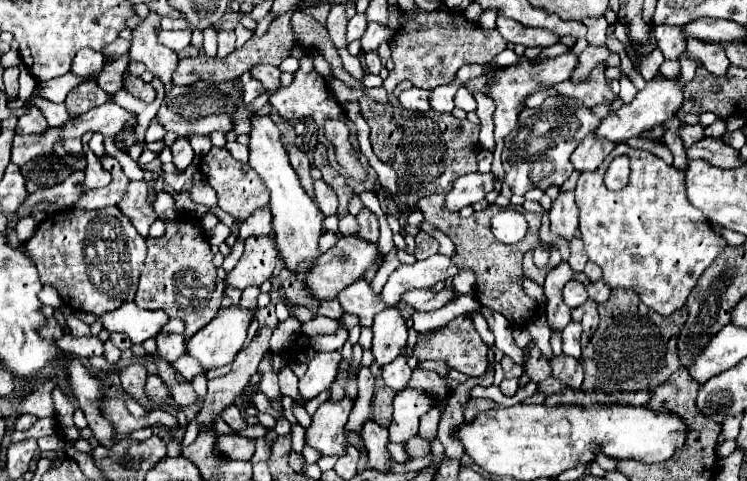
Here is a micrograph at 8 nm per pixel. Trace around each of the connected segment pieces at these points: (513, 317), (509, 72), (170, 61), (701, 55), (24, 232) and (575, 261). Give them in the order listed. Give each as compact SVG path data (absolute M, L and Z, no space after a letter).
M423 196L419 202L417 202L417 208L423 212L425 220L439 228L443 234L447 234L453 244L455 244L455 254L451 256L451 262L457 266L457 268L469 268L475 272L477 276L477 286L475 286L475 292L477 292L477 300L503 314L513 326L521 326L521 320L523 324L527 324L535 312L535 302L523 292L521 288L521 278L523 278L523 268L521 268L521 260L523 260L523 254L531 248L531 246L539 246L539 240L537 240L537 232L539 232L539 226L541 226L541 214L533 214L533 212L525 212L525 218L527 218L527 224L529 224L529 230L525 234L525 238L517 244L501 244L495 240L495 236L491 234L491 226L489 226L489 220L493 214L497 214L497 206L491 204L487 210L483 212L473 212L473 216L469 218L459 218L457 212L447 212L445 206L443 206L443 196Z
M561 54L557 58L541 58L539 62L533 62L525 56L519 56L517 64L511 66L501 66L495 68L487 80L487 96L497 104L497 110L493 114L495 120L495 142L497 146L493 151L493 164L491 172L495 175L496 180L503 182L505 171L502 167L501 152L503 152L503 138L511 134L519 126L519 112L525 108L525 102L531 94L555 86L559 82L565 82L569 78L569 72L577 66L577 56L575 54Z
M151 12L135 30L133 30L133 42L129 50L129 60L139 60L146 65L149 72L159 78L165 86L165 94L175 86L171 76L177 70L179 58L177 52L159 44L155 30L159 28L157 12Z
M687 38L685 56L697 60L701 66L705 66L715 76L723 76L729 68L729 60L725 56L723 44L709 44L709 42Z
M21 218L21 220L19 220L19 224L15 226L15 232L17 232L19 242L21 242L19 248L25 248L25 244L27 244L27 240L31 238L33 230L35 230L35 220L33 220L33 218Z
M575 238L573 242L569 242L571 248L571 256L569 256L569 264L575 272L583 272L583 266L587 264L587 254L583 250L583 242L579 238Z

